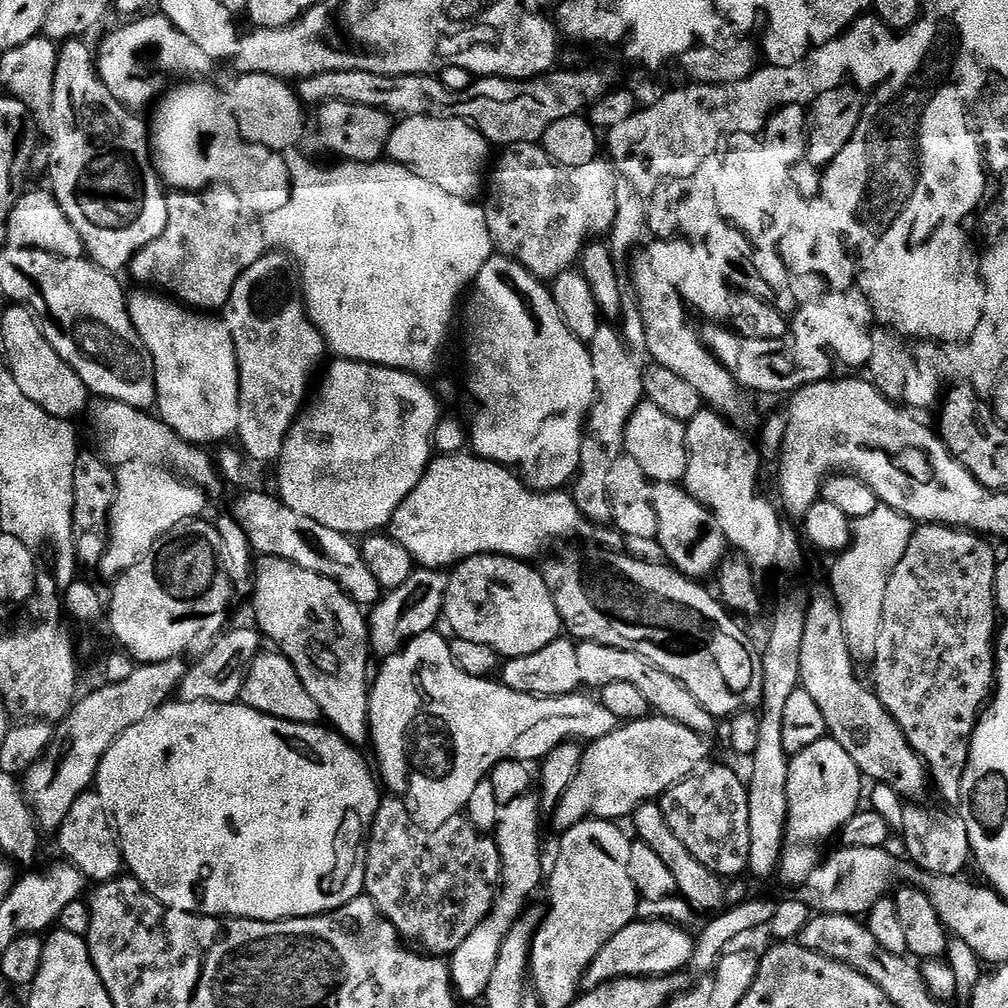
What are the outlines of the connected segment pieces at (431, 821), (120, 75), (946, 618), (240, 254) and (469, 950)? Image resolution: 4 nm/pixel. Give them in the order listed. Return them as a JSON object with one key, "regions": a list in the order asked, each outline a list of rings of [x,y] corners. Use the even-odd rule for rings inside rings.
{"regions":[[[[433,630],[423,632],[420,636],[415,636],[409,644],[405,644],[399,652],[387,657],[379,665],[377,680],[370,685],[370,695],[368,697],[368,727],[370,729],[370,744],[376,747],[376,760],[380,763],[379,775],[384,775],[383,783],[389,784],[392,788],[397,788],[399,795],[403,797],[408,805],[408,811],[411,819],[417,825],[427,826],[429,829],[435,830],[440,825],[450,822],[455,816],[461,815],[465,811],[467,804],[470,802],[470,796],[477,789],[478,784],[482,782],[491,773],[497,764],[504,760],[513,758],[528,758],[524,756],[537,756],[543,758],[555,750],[560,744],[565,742],[591,742],[600,738],[606,738],[608,734],[616,731],[618,722],[614,718],[614,714],[610,714],[610,710],[606,710],[606,706],[592,700],[588,696],[580,696],[581,694],[571,694],[565,696],[557,696],[549,698],[547,696],[527,696],[524,693],[516,693],[512,689],[508,689],[504,683],[497,682],[492,678],[483,676],[471,676],[466,674],[454,662],[452,650],[449,641],[443,640],[439,636],[439,631]]],[[[140,16],[131,22],[133,24],[110,33],[101,42],[100,52],[98,48],[99,78],[125,108],[140,110],[136,108],[155,105],[158,98],[169,91],[172,75],[180,76],[176,78],[204,78],[214,66],[214,60],[198,50],[198,46],[194,46],[186,34],[176,30],[169,21],[146,21]]],[[[921,523],[915,529],[910,538],[910,544],[906,548],[906,554],[902,562],[894,571],[886,588],[885,606],[882,608],[881,634],[878,637],[878,648],[876,659],[870,664],[872,669],[872,680],[876,696],[881,700],[882,706],[896,720],[898,726],[903,730],[909,740],[909,746],[915,750],[917,755],[927,765],[927,775],[931,783],[936,783],[936,788],[944,796],[959,797],[962,790],[962,778],[968,769],[968,755],[972,749],[972,735],[976,732],[976,726],[981,719],[980,707],[984,699],[989,699],[994,688],[994,677],[996,675],[996,654],[994,645],[998,635],[998,613],[996,608],[995,576],[998,565],[998,557],[992,553],[992,548],[987,539],[979,534],[973,534],[959,528],[949,528],[947,524],[926,524]]],[[[226,184],[209,186],[198,192],[172,190],[167,193],[167,198],[166,230],[162,230],[162,234],[154,238],[150,246],[134,254],[130,273],[140,283],[137,285],[171,294],[179,303],[193,310],[203,310],[208,314],[223,310],[228,305],[232,287],[236,285],[240,275],[250,270],[250,266],[254,266],[254,262],[258,262],[258,258],[262,258],[266,251],[256,209],[249,206],[241,193]]],[[[527,792],[503,807],[494,829],[496,848],[500,858],[500,891],[496,893],[495,905],[487,918],[466,938],[450,957],[452,969],[452,991],[461,1001],[478,1001],[490,985],[490,974],[498,963],[499,952],[506,935],[524,914],[530,896],[544,882],[542,858],[540,856],[540,797]]]]}

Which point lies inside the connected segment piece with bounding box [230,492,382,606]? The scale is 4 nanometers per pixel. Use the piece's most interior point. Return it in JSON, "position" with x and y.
{"position":[272,529]}

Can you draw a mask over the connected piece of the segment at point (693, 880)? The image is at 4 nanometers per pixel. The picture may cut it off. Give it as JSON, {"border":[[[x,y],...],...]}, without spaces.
{"border":[[[649,802],[643,804],[641,808],[637,808],[634,813],[635,820],[638,840],[645,843],[646,846],[650,846],[650,849],[662,858],[663,865],[674,876],[674,881],[677,883],[676,891],[683,897],[683,900],[697,914],[704,914],[704,912],[712,912],[708,914],[719,913],[725,907],[725,905],[723,906],[725,881],[710,870],[706,870],[706,866],[702,866],[702,862],[698,862],[698,858],[694,858],[690,854],[690,850],[686,850],[686,846],[682,846],[682,842],[674,835],[674,830],[670,830],[670,826],[666,822],[666,814],[662,814],[659,803]]]}

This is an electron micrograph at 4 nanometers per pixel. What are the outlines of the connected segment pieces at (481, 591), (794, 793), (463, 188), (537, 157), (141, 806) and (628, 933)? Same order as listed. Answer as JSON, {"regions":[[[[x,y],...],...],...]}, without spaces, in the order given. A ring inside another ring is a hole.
{"regions":[[[[471,556],[460,561],[448,581],[448,593],[444,599],[446,624],[448,620],[459,639],[488,646],[500,658],[528,656],[542,650],[561,635],[562,621],[541,573],[532,567],[531,563],[511,560],[508,556]]],[[[831,738],[819,740],[798,756],[791,757],[789,763],[789,786],[788,786],[788,822],[786,833],[786,847],[784,848],[779,864],[779,879],[784,879],[790,887],[796,888],[807,885],[818,864],[821,863],[822,855],[816,847],[824,844],[828,839],[835,837],[845,824],[855,816],[860,804],[861,772],[854,764],[850,754],[846,754],[842,746]]],[[[431,114],[399,121],[393,127],[386,154],[391,161],[411,168],[440,190],[445,190],[446,194],[473,201],[484,184],[488,151],[488,141],[467,120]]],[[[539,143],[535,144],[509,144],[503,149],[504,152],[496,160],[496,165],[491,165],[492,177],[490,175],[486,180],[486,194],[488,190],[488,201],[483,201],[482,207],[486,214],[486,222],[490,226],[493,245],[503,255],[509,256],[511,260],[516,260],[526,270],[530,270],[541,280],[551,281],[559,272],[569,271],[579,261],[584,245],[589,243],[590,238],[600,238],[603,234],[611,233],[612,226],[616,219],[612,216],[612,176],[608,176],[608,168],[604,168],[604,158],[597,158],[587,162],[588,168],[582,166],[566,166],[557,164],[555,160],[548,156],[547,151]]],[[[169,702],[161,706],[157,712],[151,712],[149,716],[142,718],[142,722],[130,726],[130,730],[123,732],[112,743],[110,750],[106,750],[106,754],[96,771],[94,790],[102,798],[104,805],[110,806],[110,819],[116,829],[116,839],[120,842],[120,854],[127,871],[128,868],[132,871],[129,872],[131,879],[137,880],[144,888],[144,891],[149,892],[165,908],[173,912],[191,912],[194,916],[218,916],[221,918],[239,918],[242,920],[297,920],[299,916],[322,916],[325,912],[336,912],[342,906],[349,904],[354,897],[364,892],[366,837],[372,831],[372,823],[376,817],[377,810],[380,808],[382,793],[380,793],[381,785],[378,783],[374,772],[374,777],[372,777],[371,770],[368,769],[363,758],[355,751],[359,752],[339,732],[333,730],[331,727],[321,726],[319,723],[295,724],[294,721],[280,720],[278,717],[268,716],[256,709],[248,708],[247,705],[241,702],[235,704],[211,704],[210,702],[185,704],[183,702]]],[[[637,918],[618,930],[618,934],[614,934],[614,938],[610,938],[610,942],[606,942],[606,946],[598,952],[598,958],[584,976],[583,987],[591,990],[627,976],[671,976],[679,973],[679,968],[693,963],[696,954],[697,941],[691,934],[687,927],[667,920]]]]}

